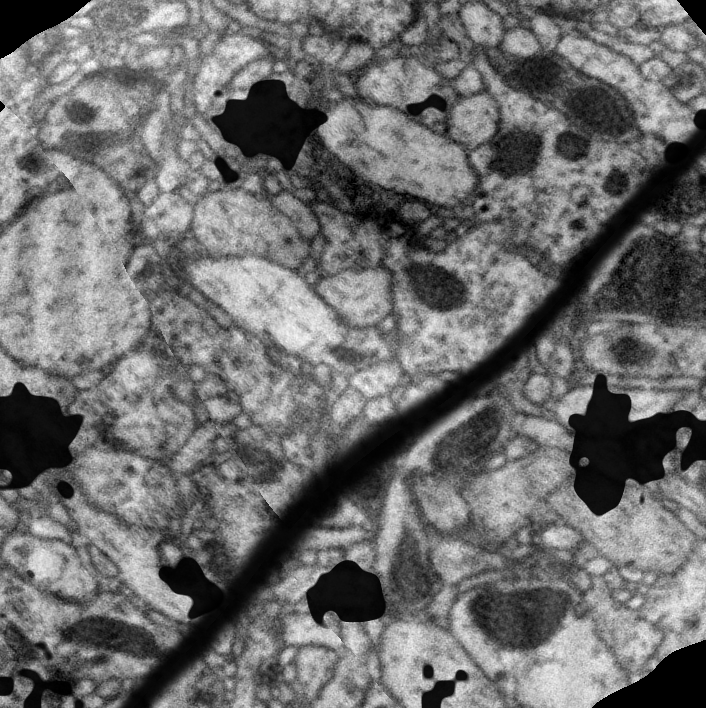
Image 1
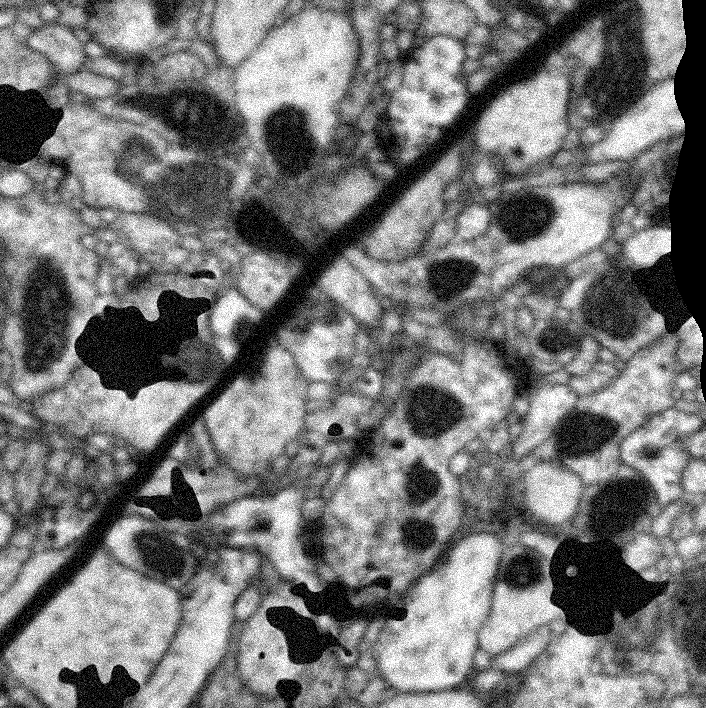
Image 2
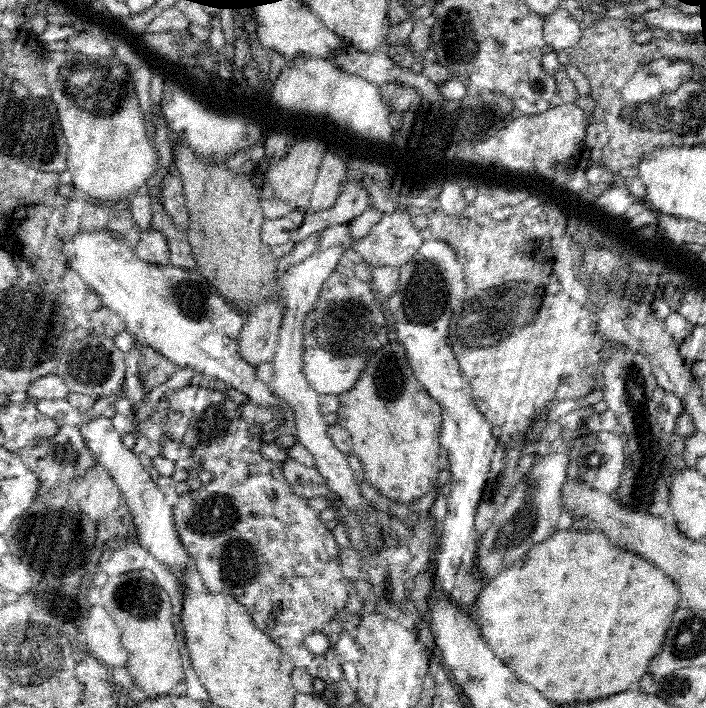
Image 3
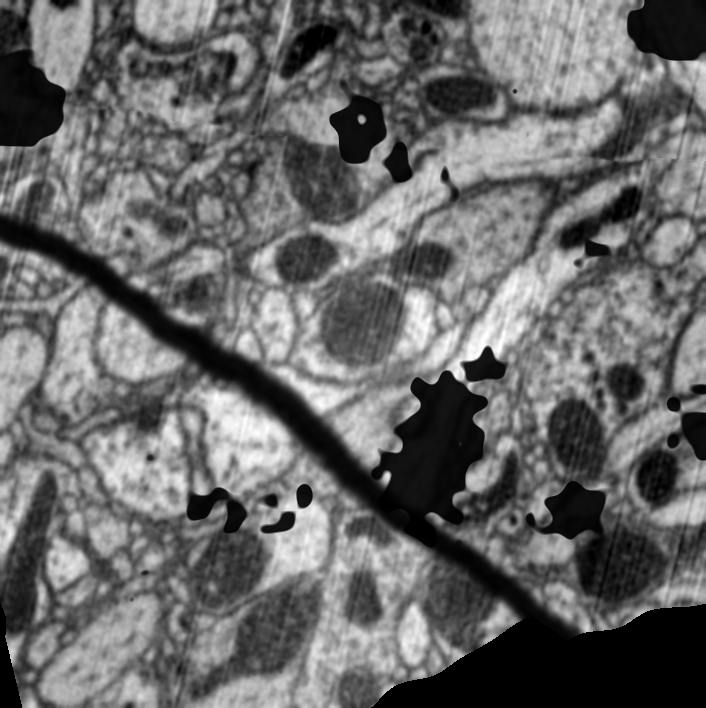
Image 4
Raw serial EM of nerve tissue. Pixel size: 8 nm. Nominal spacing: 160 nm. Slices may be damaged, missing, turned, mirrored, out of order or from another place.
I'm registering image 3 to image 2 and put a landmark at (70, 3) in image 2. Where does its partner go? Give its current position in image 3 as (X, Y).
(549, 2)

